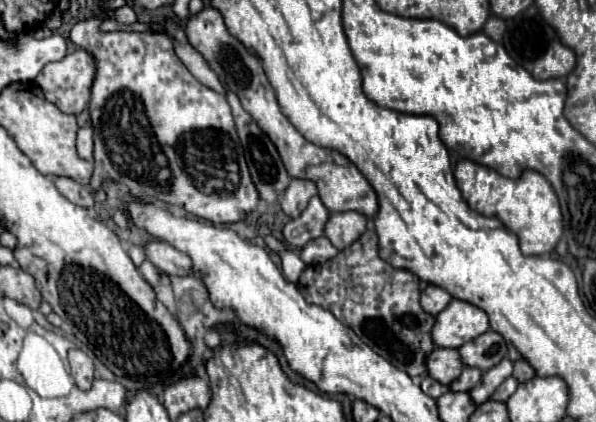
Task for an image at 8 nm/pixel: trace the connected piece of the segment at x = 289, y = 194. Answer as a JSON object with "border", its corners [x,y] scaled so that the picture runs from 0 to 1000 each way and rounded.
{"border":[[[492,422],[485,445],[475,460],[471,474],[471,493],[482,512],[498,517],[518,483],[518,474],[532,460],[529,436],[522,427],[505,427],[505,422]]]}

